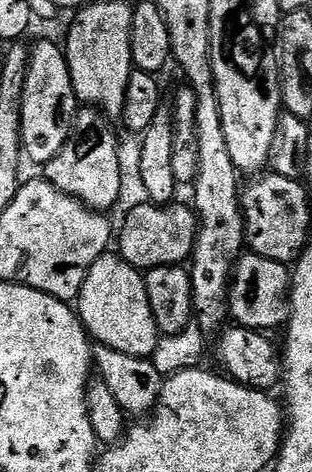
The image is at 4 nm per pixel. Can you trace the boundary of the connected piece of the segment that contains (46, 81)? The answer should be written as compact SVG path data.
M42 41L33 46L22 100L22 151L25 160L45 167L69 143L79 112L80 102L72 87L72 75L63 46L54 41Z

